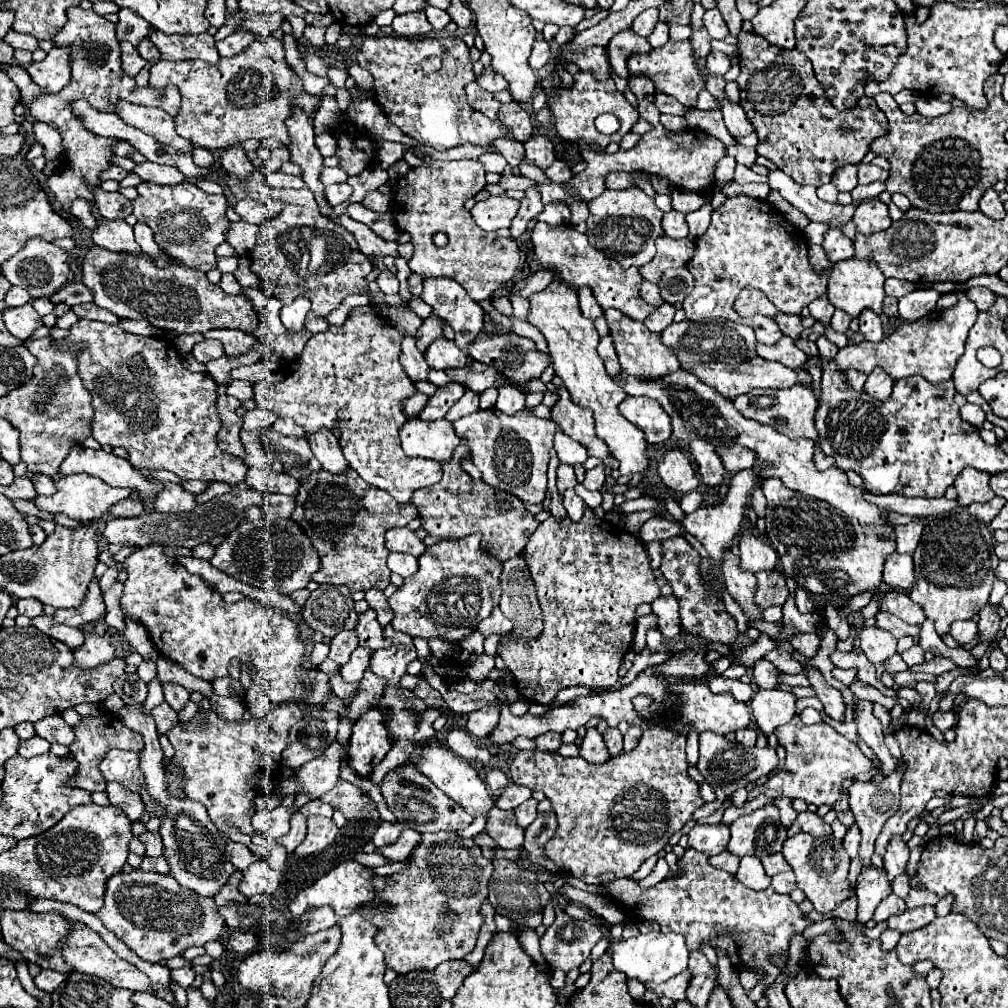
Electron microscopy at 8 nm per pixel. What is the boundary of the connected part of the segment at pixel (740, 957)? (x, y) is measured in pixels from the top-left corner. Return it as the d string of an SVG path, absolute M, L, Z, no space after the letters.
M687 849L677 861L677 873L655 887L639 887L639 883L631 877L623 877L601 887L605 889L607 899L615 905L623 905L625 915L633 923L639 919L657 921L663 933L671 929L673 933L685 935L689 951L699 951L703 943L709 943L713 949L723 951L729 957L733 969L757 971L761 979L747 991L751 1001L759 1001L763 997L763 987L781 973L781 967L773 963L773 957L787 959L789 939L803 933L803 929L813 923L799 911L797 903L793 903L789 895L781 895L773 887L753 891L741 885L735 875L711 867L707 863L707 855L695 849Z

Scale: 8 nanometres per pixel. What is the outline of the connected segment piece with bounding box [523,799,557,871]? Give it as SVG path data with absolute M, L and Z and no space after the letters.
M543 799L539 803L539 815L537 815L537 819L527 827L525 845L523 847L529 853L529 861L539 863L539 865L543 865L549 871L557 871L557 867L549 859L545 859L543 845L555 833L555 827L557 827L557 819L555 819L555 811L551 807L551 801Z

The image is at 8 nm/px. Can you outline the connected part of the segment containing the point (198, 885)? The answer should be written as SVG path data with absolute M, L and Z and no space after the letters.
M127 705L121 711L117 711L117 715L123 719L123 723L141 733L143 741L145 741L145 749L139 753L139 767L145 775L147 781L147 791L149 795L155 799L155 803L159 803L165 809L163 821L161 821L161 839L165 845L165 857L167 863L171 867L171 875L175 877L175 881L183 887L189 887L191 891L199 893L199 895L209 895L213 897L221 885L227 881L227 877L235 871L229 855L225 851L225 841L219 837L217 827L213 825L213 821L207 815L207 809L187 797L173 797L169 795L169 789L165 787L165 771L163 771L163 751L159 745L159 735L157 735L157 727L153 717L145 717L141 715L141 705Z

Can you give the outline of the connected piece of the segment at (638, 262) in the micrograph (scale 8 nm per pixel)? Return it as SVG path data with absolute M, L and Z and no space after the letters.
M639 187L623 191L607 189L603 195L589 203L587 237L595 249L603 251L607 257L617 259L625 269L641 267L655 257L655 239L663 235L661 219L663 211Z

